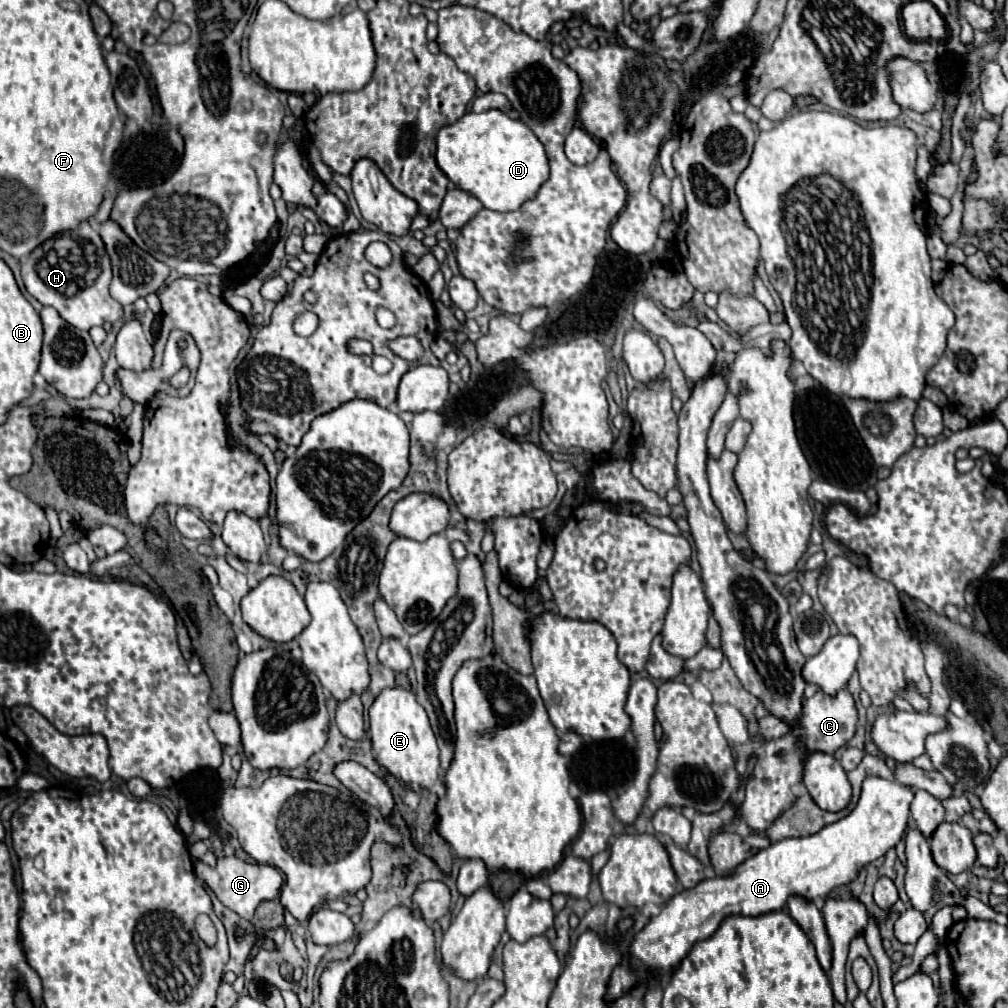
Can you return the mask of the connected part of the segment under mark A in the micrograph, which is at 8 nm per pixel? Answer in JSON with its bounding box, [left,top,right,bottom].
[630,776,914,972]

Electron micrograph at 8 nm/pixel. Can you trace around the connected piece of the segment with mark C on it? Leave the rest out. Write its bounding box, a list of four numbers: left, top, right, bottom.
[742,690,856,832]

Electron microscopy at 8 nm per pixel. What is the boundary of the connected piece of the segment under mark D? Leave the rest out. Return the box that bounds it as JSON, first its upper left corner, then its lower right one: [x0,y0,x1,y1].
[436,110,548,212]

